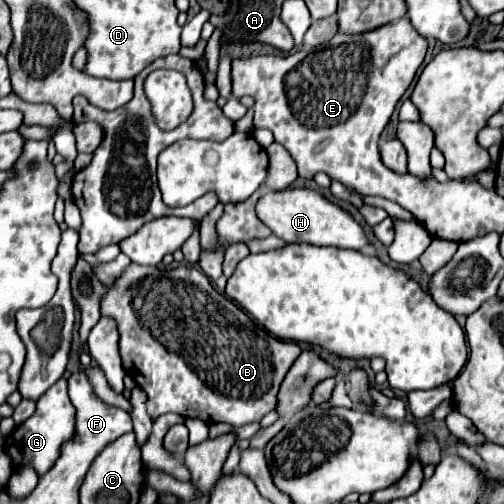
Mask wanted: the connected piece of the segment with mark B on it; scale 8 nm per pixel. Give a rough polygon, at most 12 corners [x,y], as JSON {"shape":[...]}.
{"shape":[[132,263],[100,313],[150,419],[276,407],[302,351],[200,269]]}

